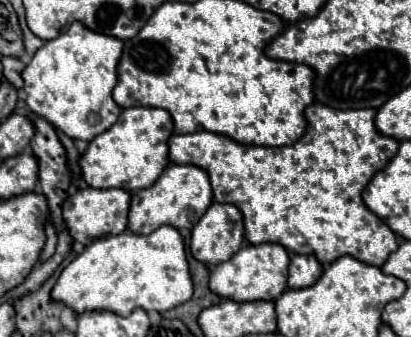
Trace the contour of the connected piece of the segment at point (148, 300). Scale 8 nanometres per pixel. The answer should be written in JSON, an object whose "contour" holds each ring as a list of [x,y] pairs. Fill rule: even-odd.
{"contour":[[[162,225],[150,235],[134,235],[130,231],[108,235],[92,241],[62,271],[52,289],[52,299],[66,303],[74,313],[82,311],[114,311],[130,315],[132,309],[168,311],[192,297],[192,275],[186,259],[182,235],[172,225]]]}

